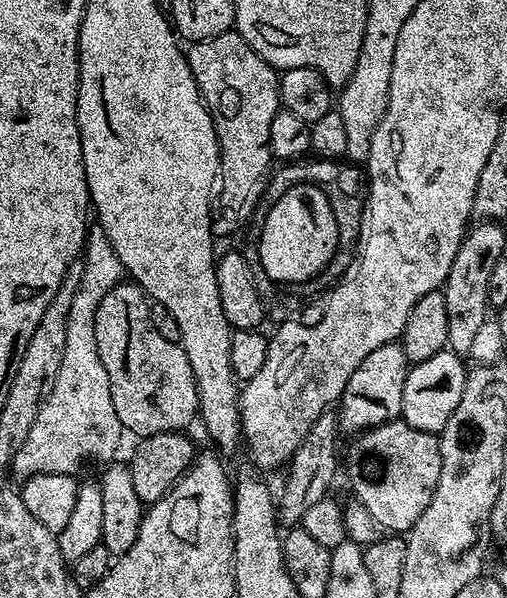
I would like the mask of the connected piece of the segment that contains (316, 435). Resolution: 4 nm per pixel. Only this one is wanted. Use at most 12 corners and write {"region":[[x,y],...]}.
{"region":[[326,410],[300,441],[276,499],[301,524],[340,471],[338,417]]}

